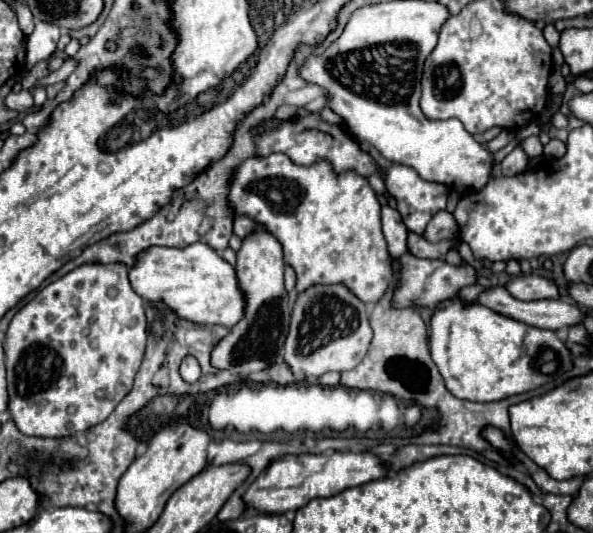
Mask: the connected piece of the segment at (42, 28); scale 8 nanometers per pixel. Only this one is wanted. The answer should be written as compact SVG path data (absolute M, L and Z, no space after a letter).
M37 21L33 33L27 37L27 69L31 69L37 61L49 59L57 47L59 41L59 27L53 27L53 23Z

